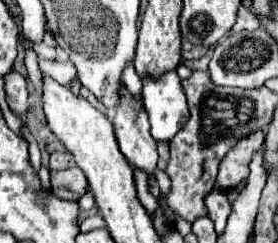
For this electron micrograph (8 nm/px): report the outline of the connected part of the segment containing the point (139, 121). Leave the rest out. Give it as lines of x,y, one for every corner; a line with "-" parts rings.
125,85
123,89
119,89
119,99
121,101
119,107
115,107
113,117
119,149
131,165
153,175
157,167
157,143
149,133
147,113
139,105
139,101
131,97
131,93
127,93

